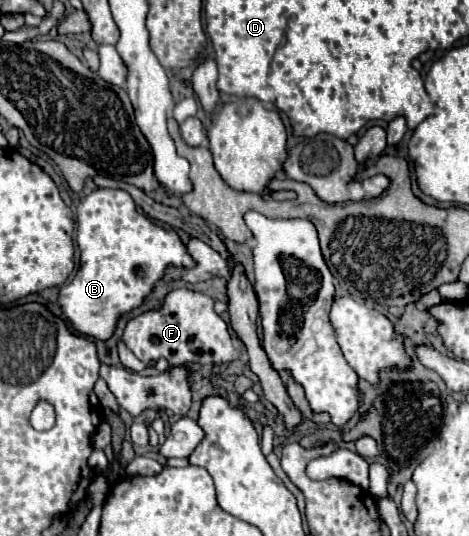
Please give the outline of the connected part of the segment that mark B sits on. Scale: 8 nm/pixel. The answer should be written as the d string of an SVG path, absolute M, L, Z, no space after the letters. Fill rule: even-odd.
M98 188L98 190L90 192L90 194L78 204L78 208L76 208L76 242L78 242L78 248L80 248L80 268L78 268L78 272L76 272L76 275L72 278L72 282L69 282L68 285L59 286L58 306L60 306L62 314L70 320L70 324L72 324L72 328L74 328L76 332L80 332L80 334L84 334L84 336L88 336L88 338L94 338L94 340L102 340L102 342L106 342L106 340L112 338L118 320L120 320L126 312L136 310L136 308L144 302L144 298L146 298L148 294L152 294L156 282L160 282L160 280L166 276L168 266L180 266L180 268L194 268L194 266L196 266L196 262L194 262L192 256L188 254L188 250L186 250L186 246L182 244L180 236L176 234L176 230L166 230L166 228L162 228L158 222L154 222L152 218L148 218L146 214L138 214L136 204L132 202L130 194L124 192L124 190L104 190L104 188Z

